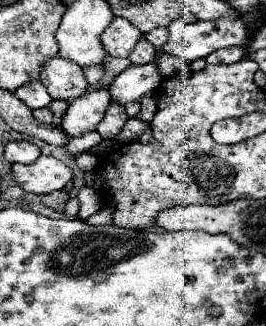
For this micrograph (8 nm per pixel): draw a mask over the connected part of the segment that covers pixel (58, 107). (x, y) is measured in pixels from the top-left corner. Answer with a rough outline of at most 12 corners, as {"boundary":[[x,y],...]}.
{"boundary":[[53,101],[49,105],[55,119],[55,127],[61,125],[69,103],[65,101]]}

